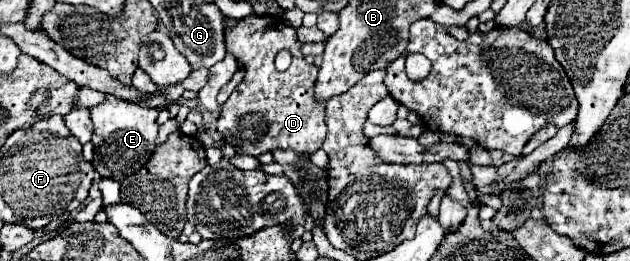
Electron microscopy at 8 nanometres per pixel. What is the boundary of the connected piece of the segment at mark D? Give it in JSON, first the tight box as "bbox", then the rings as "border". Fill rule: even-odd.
{"bbox":[218,16,326,156],"border":[[[248,16],[242,20],[226,18],[226,50],[238,58],[238,64],[246,70],[244,80],[230,94],[222,112],[218,116],[218,132],[222,132],[224,140],[232,144],[242,154],[258,156],[262,152],[272,152],[276,148],[290,148],[298,154],[314,154],[322,148],[326,138],[326,122],[324,122],[324,104],[316,104],[314,82],[318,74],[318,66],[308,64],[304,54],[300,52],[300,42],[296,40],[296,30],[284,22],[280,16]],[[280,50],[292,52],[292,66],[286,72],[278,72],[274,68],[274,58]]]}

